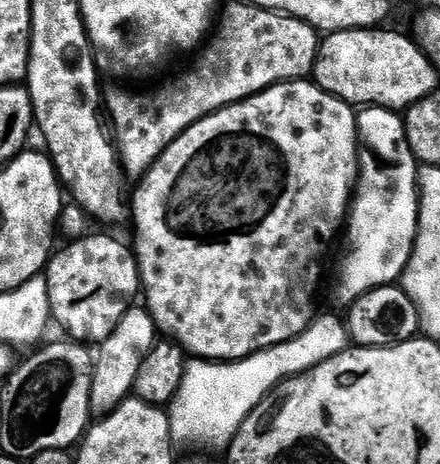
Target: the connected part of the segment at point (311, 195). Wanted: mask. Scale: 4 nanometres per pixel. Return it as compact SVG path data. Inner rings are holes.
M299 80L299 81L297 81L297 82L280 82L280 83L278 83L278 85L277 85L277 86L270 86L270 87L268 87L268 89L267 89L267 90L262 90L262 91L260 91L260 93L259 93L259 94L257 94L257 95L256 95L256 96L252 96L252 97L251 97L251 98L245 98L245 99L244 99L244 101L242 101L242 102L237 102L237 103L236 103L236 104L232 104L232 105L231 105L231 106L225 106L225 108L224 108L224 109L223 109L223 110L218 110L218 111L217 111L217 112L215 112L215 113L214 113L214 114L210 114L210 115L209 115L209 116L208 116L208 117L207 117L207 118L205 118L205 119L204 119L204 120L200 120L200 121L199 121L199 122L197 122L197 123L196 123L196 124L192 124L192 128L188 128L188 129L187 129L187 130L185 130L185 131L184 131L184 133L182 133L182 135L180 135L180 137L178 137L178 138L177 138L177 139L176 139L176 140L172 140L172 144L168 144L168 148L167 148L167 149L166 149L166 150L165 150L165 151L164 151L164 152L163 152L163 154L162 154L162 155L161 155L161 156L160 156L160 157L158 157L158 159L157 159L157 160L156 160L156 161L154 161L154 163L153 163L153 164L152 164L152 168L151 168L151 169L150 169L150 170L149 170L149 171L148 171L148 172L147 172L147 173L146 173L146 174L144 174L144 175L142 175L142 177L141 177L141 179L140 179L140 181L139 181L139 182L138 182L138 183L137 183L137 186L138 186L138 185L139 185L139 186L138 186L138 191L136 191L136 192L135 192L135 194L134 194L134 191L133 191L133 194L132 194L132 222L133 222L133 218L134 218L134 230L135 230L135 232L136 232L136 233L138 233L138 246L137 246L137 245L136 245L136 257L137 257L137 260L138 260L138 273L139 273L139 275L140 275L140 286L141 286L141 289L142 289L142 290L143 290L143 291L144 291L144 298L145 298L145 294L146 294L146 302L144 302L144 306L145 306L145 309L147 309L147 310L149 310L149 312L150 312L150 314L151 314L151 316L152 316L152 317L154 317L154 324L155 324L155 327L157 327L157 329L158 329L158 330L159 330L159 331L161 331L161 333L162 333L162 330L163 330L163 332L164 332L164 333L166 333L166 334L163 334L163 335L166 335L166 336L169 336L169 337L170 337L170 338L171 338L171 339L173 339L173 341L175 341L175 342L177 342L177 343L178 343L178 345L179 345L179 346L181 346L181 347L182 347L182 349L183 349L183 350L185 350L185 351L186 351L186 353L187 353L187 355L190 355L190 356L193 356L193 357L194 357L194 358L195 358L195 359L198 359L198 360L209 360L209 361L211 361L211 362L240 362L240 361L242 361L242 359L244 359L244 358L247 358L247 357L248 357L248 356L252 356L252 355L253 355L253 354L255 354L255 353L256 353L256 352L260 352L260 351L261 351L261 350L267 350L267 349L268 349L268 348L272 348L272 347L273 347L273 346L275 346L275 345L276 345L276 344L284 344L284 343L285 343L285 342L290 342L290 341L292 341L292 339L294 339L294 338L295 338L295 337L296 337L296 336L300 336L300 332L304 332L304 331L305 331L305 330L306 330L306 329L308 329L308 328L309 328L309 326L310 326L310 323L311 323L311 322L313 322L313 321L314 321L314 319L315 319L315 317L316 317L316 311L314 311L314 297L316 297L316 296L317 296L317 294L318 294L318 281L320 281L320 280L321 280L321 278L322 278L322 262L321 262L321 260L320 260L320 259L318 259L318 245L320 245L320 244L321 244L321 242L330 242L330 241L332 241L332 240L333 240L333 238L334 238L334 237L336 237L336 236L337 236L337 234L338 234L338 237L339 237L339 234L340 234L340 231L341 231L341 230L342 230L342 229L343 229L343 226L344 226L344 223L345 223L345 221L346 221L346 219L347 219L347 217L348 217L348 211L349 211L349 209L350 209L350 199L351 199L351 197L352 197L352 195L353 195L353 192L354 192L354 187L355 187L355 185L356 185L356 183L357 183L357 181L358 181L358 152L359 152L359 149L360 149L360 143L359 143L359 140L358 140L358 116L357 116L357 113L356 113L356 110L355 110L355 107L353 107L353 106L351 106L351 105L350 105L350 103L349 103L349 102L345 102L345 101L344 101L344 100L340 100L340 99L339 99L339 98L337 98L337 97L336 97L336 96L332 96L332 95L331 95L331 94L329 94L329 93L328 93L328 92L324 92L324 91L323 91L323 90L322 90L322 89L321 89L321 88L320 88L320 87L319 87L319 86L318 86L318 85L316 85L316 84L315 84L315 83L314 83L314 82L313 82L313 81L310 81L310 80Z

